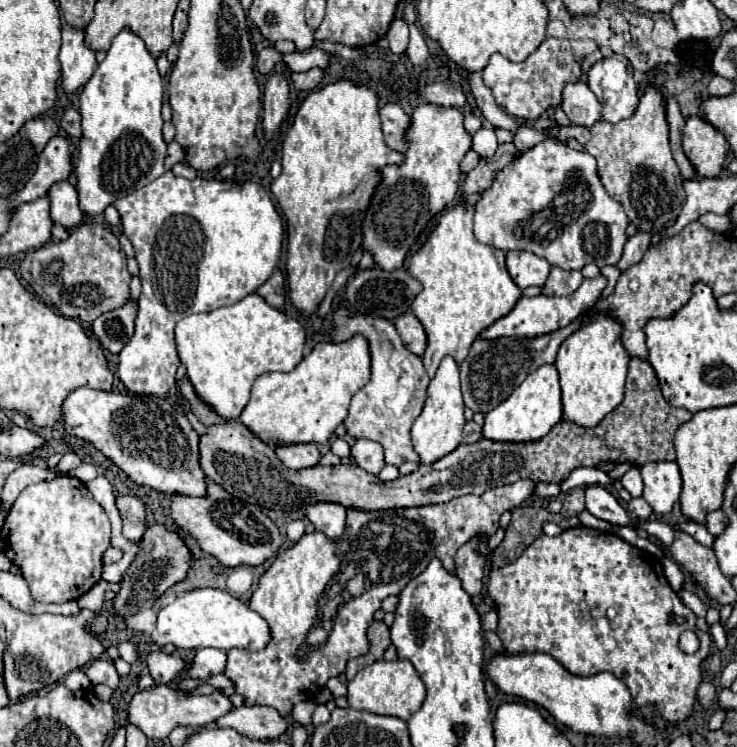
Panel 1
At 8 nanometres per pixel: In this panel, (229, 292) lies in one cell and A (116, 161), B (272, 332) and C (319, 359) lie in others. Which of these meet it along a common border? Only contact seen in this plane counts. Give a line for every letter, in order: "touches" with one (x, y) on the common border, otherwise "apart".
A: touches (139, 187)
B: touches (201, 312)
C: apart

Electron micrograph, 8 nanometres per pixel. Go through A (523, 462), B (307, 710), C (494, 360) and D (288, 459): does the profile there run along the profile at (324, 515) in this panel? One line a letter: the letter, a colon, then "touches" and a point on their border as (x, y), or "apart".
A: touches (326, 502)
B: apart
C: apart
D: apart

